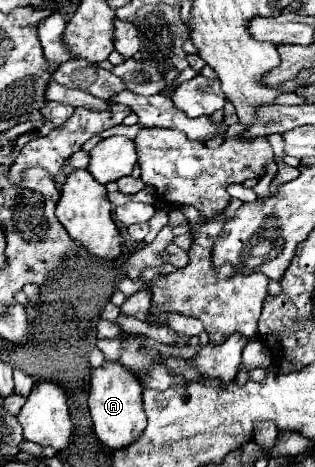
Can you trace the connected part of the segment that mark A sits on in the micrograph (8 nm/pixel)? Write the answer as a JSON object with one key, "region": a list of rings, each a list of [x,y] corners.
{"region":[[[104,362],[90,374],[88,408],[98,440],[110,450],[122,450],[142,436],[146,428],[146,416],[142,408],[142,384],[120,362]]]}

